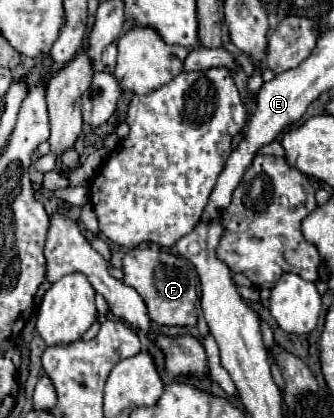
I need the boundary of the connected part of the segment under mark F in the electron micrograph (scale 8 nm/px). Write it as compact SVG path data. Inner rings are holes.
M144 246L130 250L124 260L122 282L132 286L146 302L150 320L158 326L196 326L196 270L194 266L176 254L162 250L160 246Z

